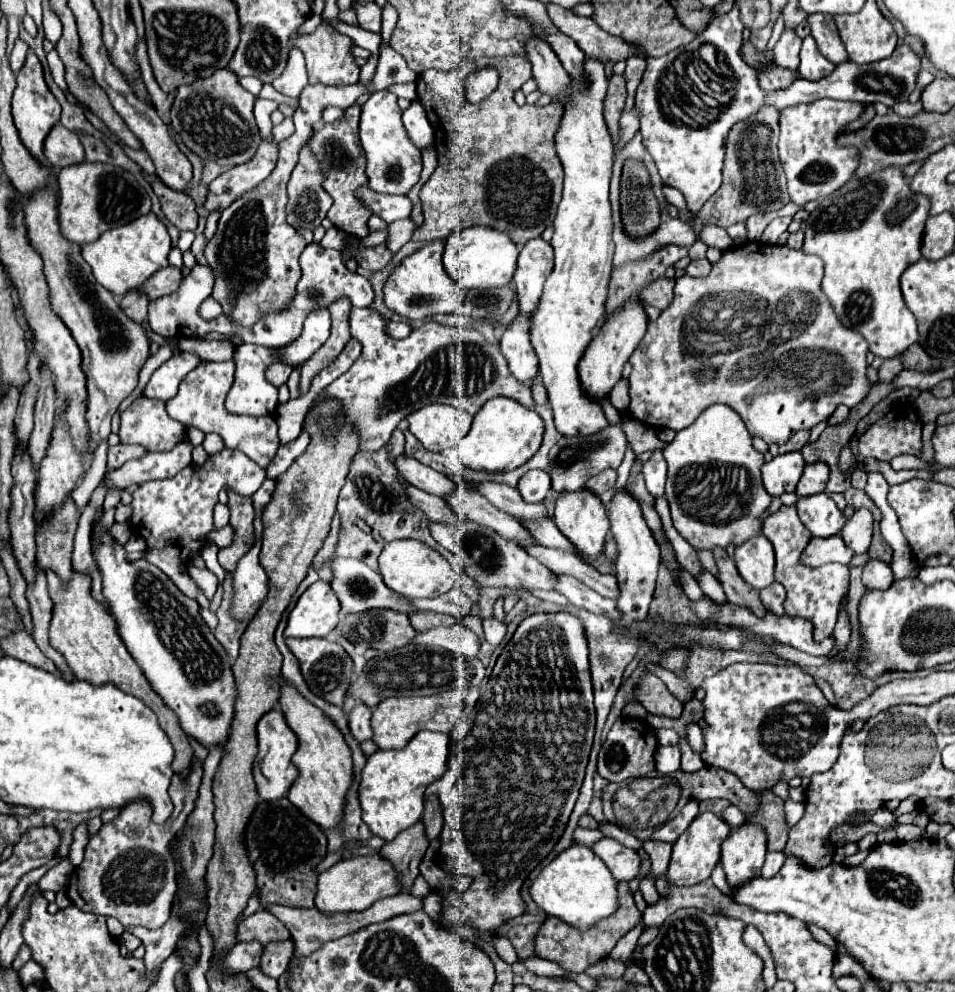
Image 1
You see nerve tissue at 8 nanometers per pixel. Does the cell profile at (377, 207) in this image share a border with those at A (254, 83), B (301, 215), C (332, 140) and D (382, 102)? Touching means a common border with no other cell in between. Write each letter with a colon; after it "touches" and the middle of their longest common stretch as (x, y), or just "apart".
A: apart
B: apart
C: touches (367, 205)
D: touches (387, 193)

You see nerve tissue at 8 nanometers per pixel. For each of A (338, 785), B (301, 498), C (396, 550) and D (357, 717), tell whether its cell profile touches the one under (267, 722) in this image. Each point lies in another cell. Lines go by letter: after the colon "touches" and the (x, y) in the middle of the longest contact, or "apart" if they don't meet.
A: touches (296, 748)
B: touches (257, 751)
C: apart
D: apart

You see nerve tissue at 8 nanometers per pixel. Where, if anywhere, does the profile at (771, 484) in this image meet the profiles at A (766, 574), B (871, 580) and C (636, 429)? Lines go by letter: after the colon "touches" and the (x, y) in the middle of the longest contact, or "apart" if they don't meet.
A: apart
B: apart
C: apart

